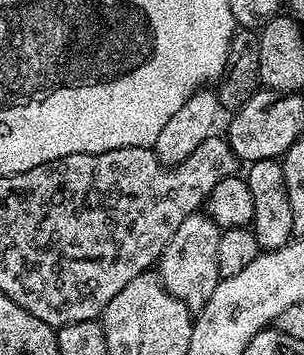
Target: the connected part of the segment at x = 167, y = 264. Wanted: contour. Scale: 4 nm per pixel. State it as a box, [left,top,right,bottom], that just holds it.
[157,210,221,313]

